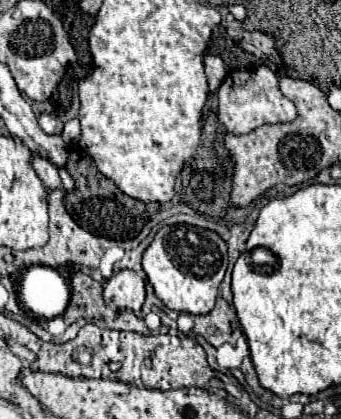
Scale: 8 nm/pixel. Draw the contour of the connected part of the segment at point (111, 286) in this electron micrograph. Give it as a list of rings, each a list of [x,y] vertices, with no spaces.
[[[130,269],[114,273],[104,287],[104,301],[108,305],[116,305],[118,309],[132,309],[138,313],[144,297],[144,279]]]

